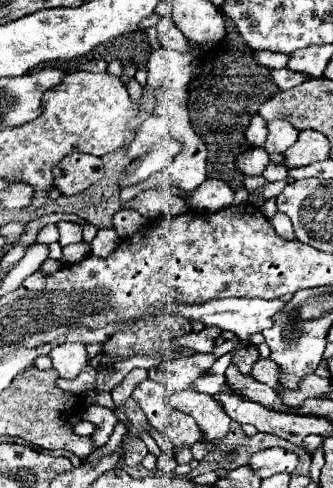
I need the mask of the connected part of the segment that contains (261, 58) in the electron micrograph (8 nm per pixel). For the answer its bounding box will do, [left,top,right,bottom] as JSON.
[253,52,287,68]

